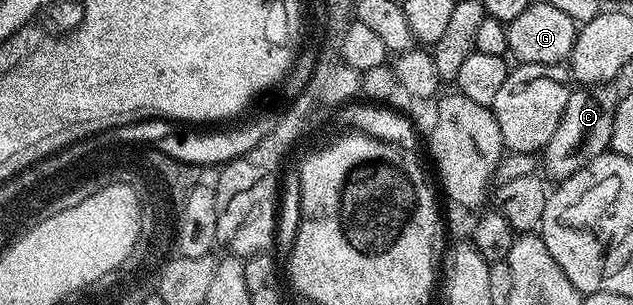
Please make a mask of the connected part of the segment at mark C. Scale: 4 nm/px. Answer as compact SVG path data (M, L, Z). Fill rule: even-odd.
M579 86L576 87L569 94L569 102L565 102L565 114L561 114L561 122L557 122L557 130L553 130L553 138L549 138L549 142L544 148L541 150L541 168L544 173L548 177L552 176L552 181L558 182L564 180L565 178L569 178L572 174L574 174L577 170L581 170L585 165L588 164L589 161L594 158L594 156L601 156L604 152L608 151L611 146L611 139L613 138L613 122L615 121L615 106L617 103L617 93L614 87L611 86Z

